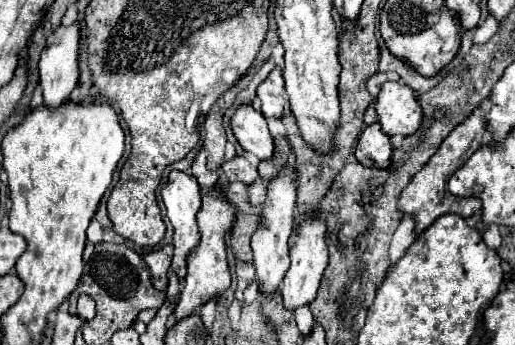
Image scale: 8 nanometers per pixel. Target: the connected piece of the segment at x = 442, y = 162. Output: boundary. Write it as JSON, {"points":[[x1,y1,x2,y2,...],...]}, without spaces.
{"points":[[477,107,477,111,471,113,471,117,467,117,461,125,457,125,457,129,453,129,449,133,449,137,445,137,445,141,441,143,441,147,437,149,437,153,429,159,429,163,413,175,413,181,409,181,409,185,403,189,403,193,399,195,399,203,397,209,401,211,401,215,411,215,415,221,415,233,419,235,421,231,425,231,437,217,447,215,447,213,455,213,465,217,471,217,473,213,477,213,481,209,481,201,477,201,475,197,467,197,465,201,457,201,457,197,453,197,449,193,449,189,445,189,447,179,465,165,465,161,479,149,481,139,485,133,485,121,483,121,483,111]]}

